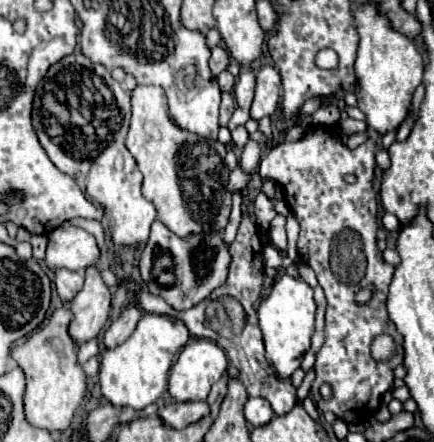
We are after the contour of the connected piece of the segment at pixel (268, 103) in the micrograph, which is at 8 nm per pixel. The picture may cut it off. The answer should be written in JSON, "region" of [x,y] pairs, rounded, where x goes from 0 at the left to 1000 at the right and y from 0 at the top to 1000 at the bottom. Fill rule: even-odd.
{"region":[[[604,149],[590,167],[590,217],[576,244],[576,267],[599,271],[608,262],[627,262],[645,231],[645,167],[631,149]]]}

